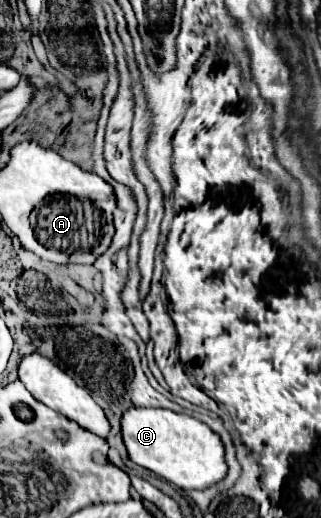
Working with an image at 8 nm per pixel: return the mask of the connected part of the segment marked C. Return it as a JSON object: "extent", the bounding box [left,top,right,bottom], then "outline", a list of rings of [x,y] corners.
{"extent":[121,408,227,490],"outline":[[[129,408],[121,416],[121,436],[127,454],[135,464],[163,476],[181,490],[203,490],[223,480],[227,474],[221,438],[209,430],[209,426],[187,414],[163,408]]]}

